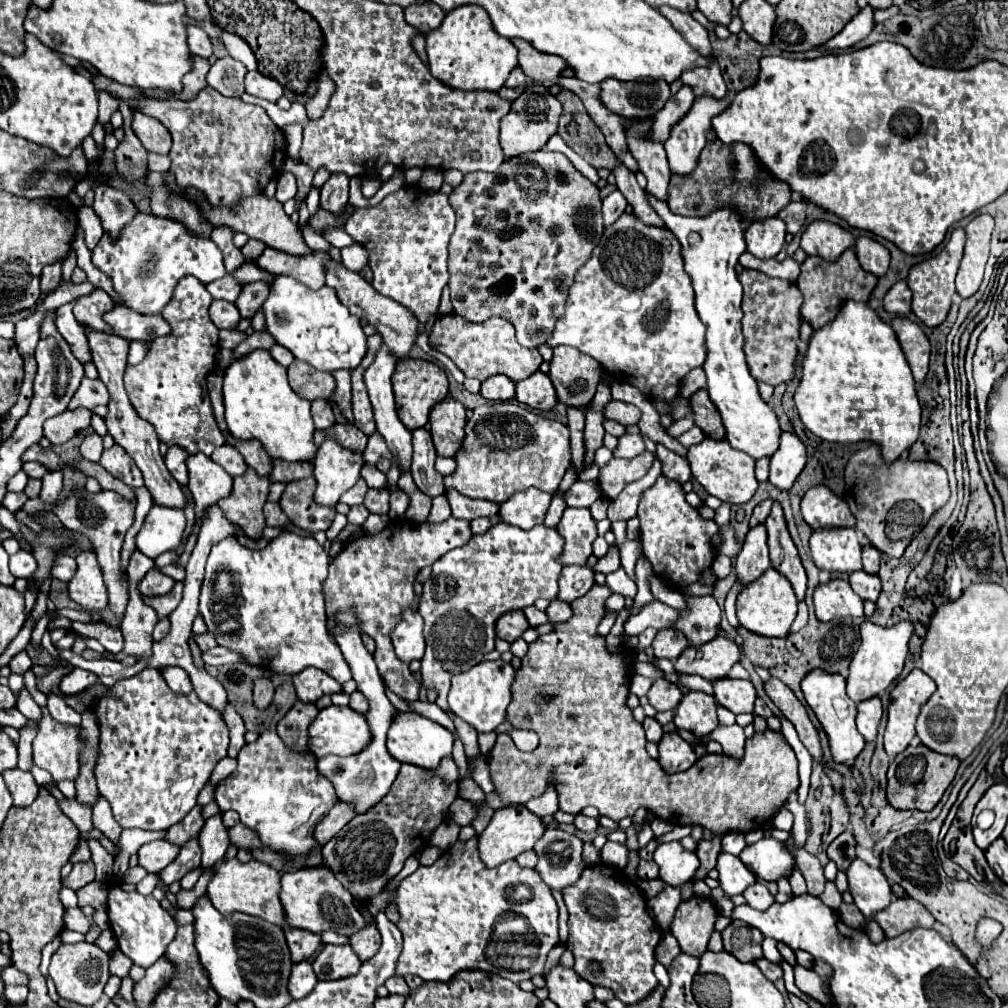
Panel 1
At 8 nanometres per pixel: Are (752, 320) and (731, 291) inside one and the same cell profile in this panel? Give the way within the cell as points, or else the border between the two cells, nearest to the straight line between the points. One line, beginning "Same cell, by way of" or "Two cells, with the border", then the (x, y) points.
Two cells, with the border (738, 275), (744, 290), (742, 296), (743, 318), (741, 319), (744, 335), (743, 351), (746, 355), (749, 371), (758, 382)

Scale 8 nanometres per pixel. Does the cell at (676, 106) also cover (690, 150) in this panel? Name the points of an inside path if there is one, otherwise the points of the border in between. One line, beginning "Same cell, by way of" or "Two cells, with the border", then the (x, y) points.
Two cells, with the border (664, 144), (669, 139), (672, 128), (677, 123), (680, 123), (681, 119), (691, 110), (695, 98)

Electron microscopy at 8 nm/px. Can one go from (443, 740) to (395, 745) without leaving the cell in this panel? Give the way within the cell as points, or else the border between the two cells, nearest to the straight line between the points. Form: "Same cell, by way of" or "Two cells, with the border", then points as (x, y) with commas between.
Same cell, by way of (418, 746)

